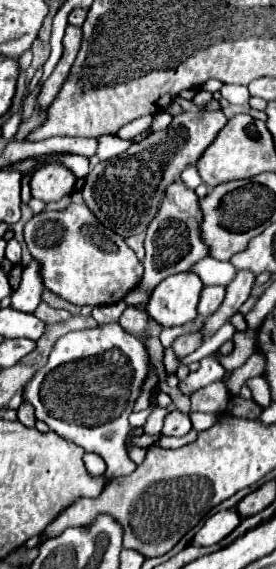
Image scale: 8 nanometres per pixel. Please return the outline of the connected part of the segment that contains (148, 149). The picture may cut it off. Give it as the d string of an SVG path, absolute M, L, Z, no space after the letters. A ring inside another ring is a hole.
M221 109L204 113L186 111L182 115L176 115L168 129L156 131L144 141L130 145L130 149L120 153L118 157L100 161L84 179L84 203L92 209L98 221L102 221L102 225L112 229L120 237L126 239L144 233L158 213L166 187L178 181L180 173L202 157L204 149L214 141L227 121Z

